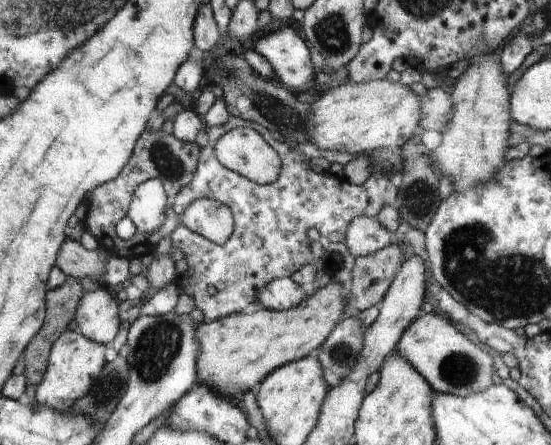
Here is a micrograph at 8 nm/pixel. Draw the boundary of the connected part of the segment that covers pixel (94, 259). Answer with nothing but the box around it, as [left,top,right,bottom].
[56,237,111,285]

